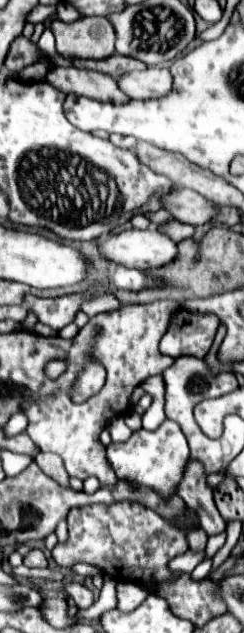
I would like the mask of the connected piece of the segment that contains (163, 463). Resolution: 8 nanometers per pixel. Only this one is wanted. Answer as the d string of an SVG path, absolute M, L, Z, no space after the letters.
M164 420L162 426L152 432L138 430L134 432L134 436L130 436L130 440L122 444L110 444L106 448L106 458L118 478L130 478L154 488L162 496L170 496L174 494L174 486L182 478L182 472L190 460L190 452L182 428L178 428L178 424L174 424L172 420Z

